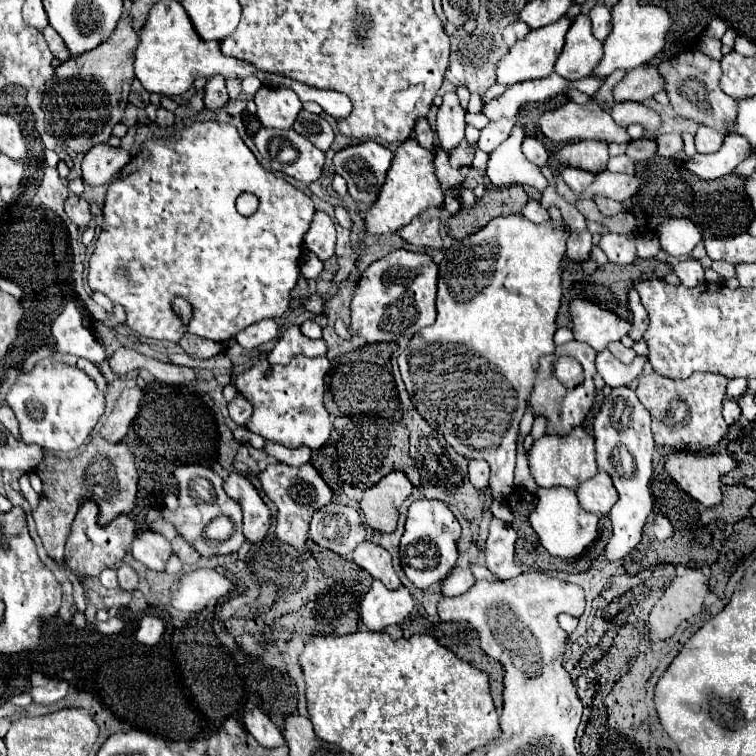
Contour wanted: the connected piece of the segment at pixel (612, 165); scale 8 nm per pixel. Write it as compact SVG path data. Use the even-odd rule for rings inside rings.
M619 155L619 157L611 157L609 159L609 169L611 171L625 171L627 174L634 175L636 173L635 161L627 155Z

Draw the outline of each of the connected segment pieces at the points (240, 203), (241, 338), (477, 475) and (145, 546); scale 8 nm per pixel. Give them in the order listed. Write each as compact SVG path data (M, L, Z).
M241 193L237 199L237 211L241 211L241 215L251 215L259 205L257 195L253 193Z
M265 319L265 321L259 321L255 325L251 325L249 329L241 331L235 341L245 349L245 351L251 351L263 343L269 343L273 337L277 335L277 323L271 321L271 319Z
M483 459L469 461L469 481L475 489L485 489L489 481L489 465Z
M149 531L141 533L131 545L131 555L151 571L163 571L171 553L171 543L163 535Z

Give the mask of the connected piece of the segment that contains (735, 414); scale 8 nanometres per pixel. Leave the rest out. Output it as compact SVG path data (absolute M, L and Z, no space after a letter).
M725 399L723 401L723 419L727 421L727 425L733 425L739 419L739 407L735 399Z

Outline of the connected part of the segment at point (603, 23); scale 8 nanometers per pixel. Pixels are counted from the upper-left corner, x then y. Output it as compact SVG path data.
M595 5L595 7L591 7L589 17L591 17L591 23L593 23L593 35L601 43L605 43L609 31L611 31L611 13L609 13L609 9L603 7L603 5Z

